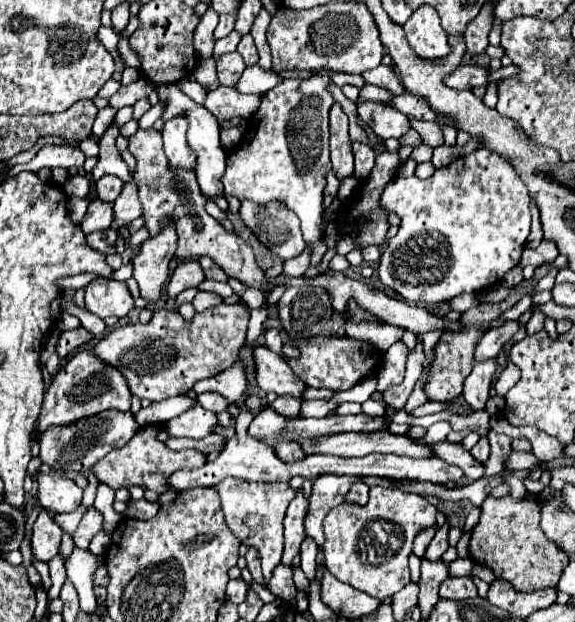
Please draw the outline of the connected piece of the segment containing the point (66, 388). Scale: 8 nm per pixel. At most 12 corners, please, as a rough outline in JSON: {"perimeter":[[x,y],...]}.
{"perimeter":[[76,352],[46,390],[32,436],[128,412],[124,376]]}

